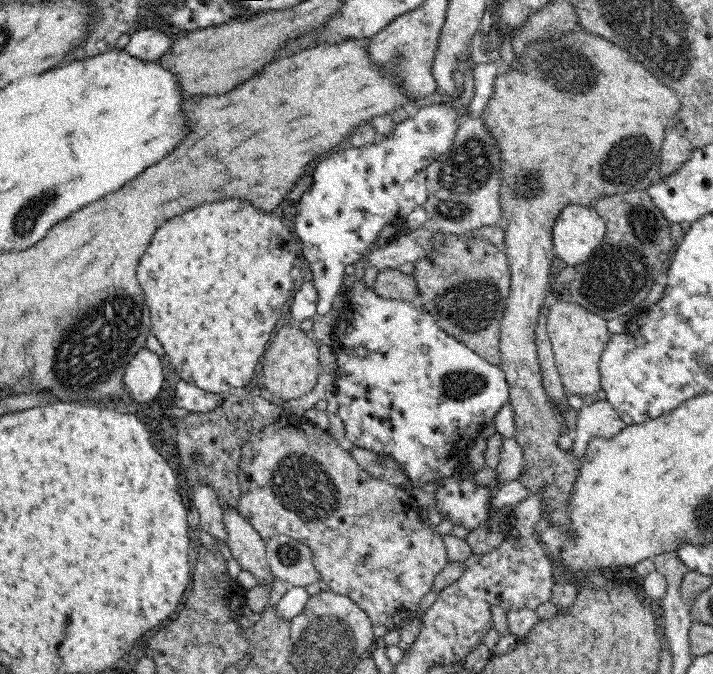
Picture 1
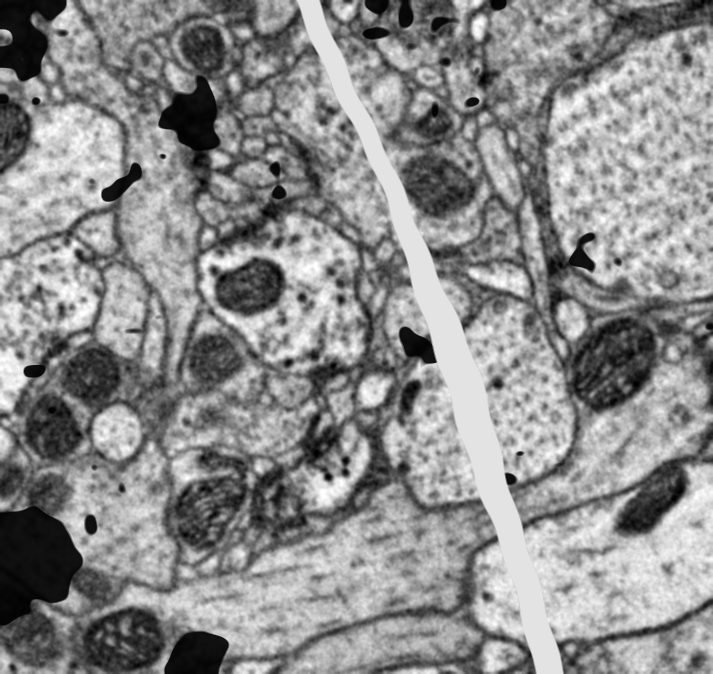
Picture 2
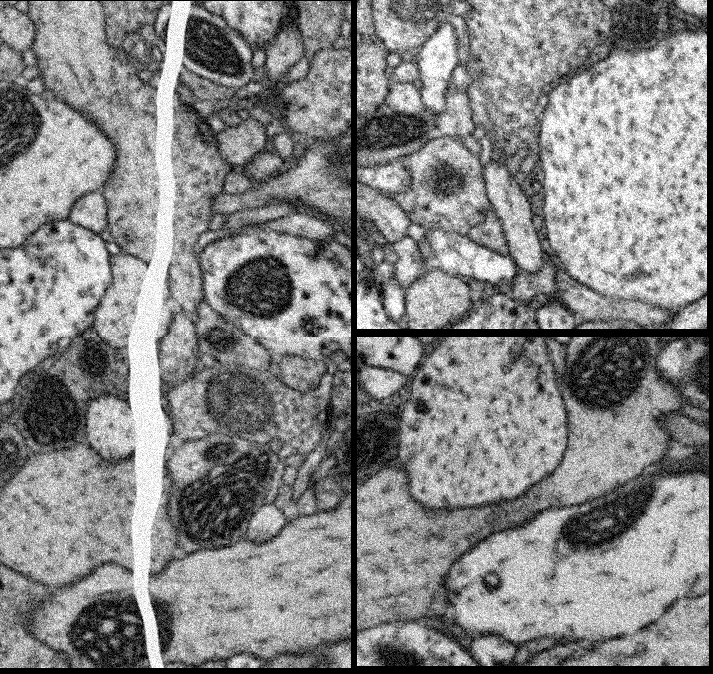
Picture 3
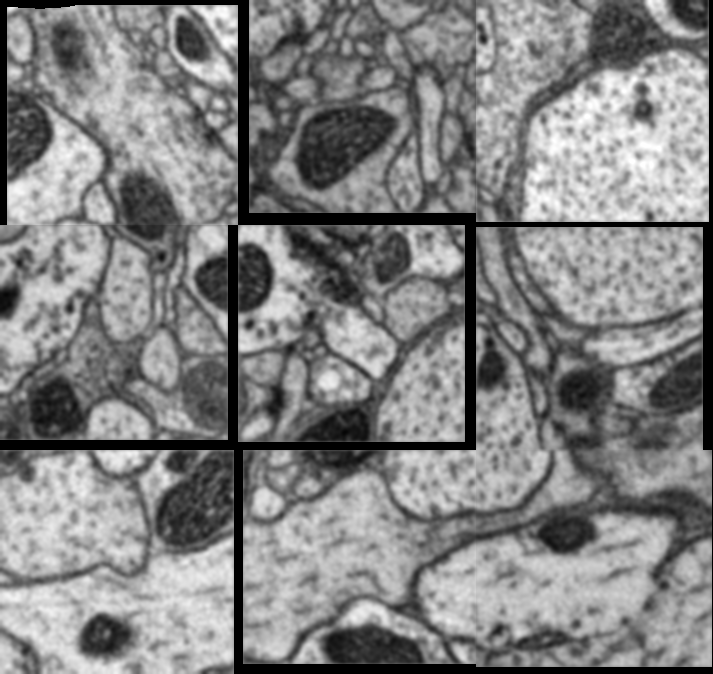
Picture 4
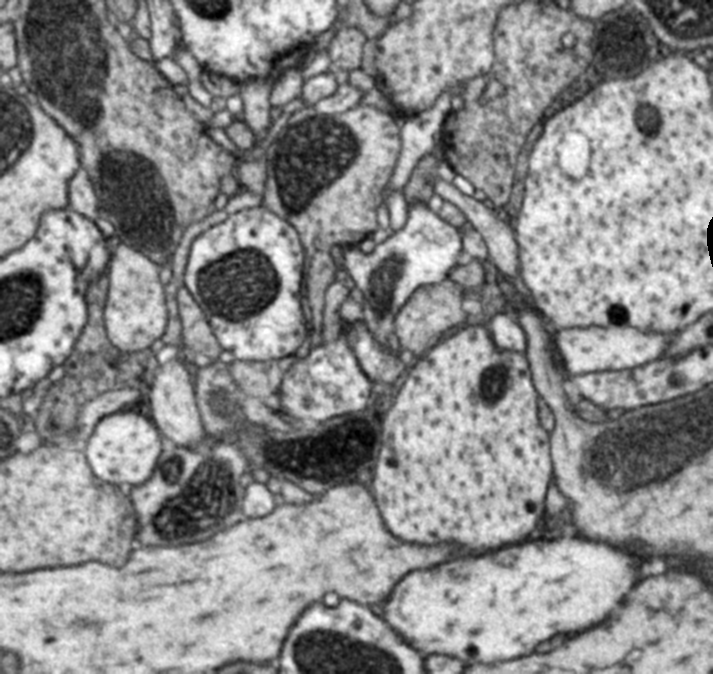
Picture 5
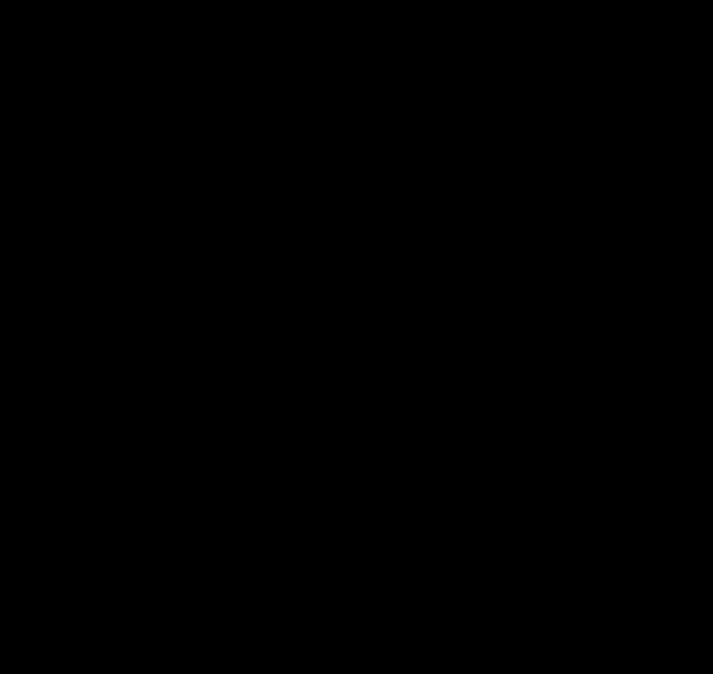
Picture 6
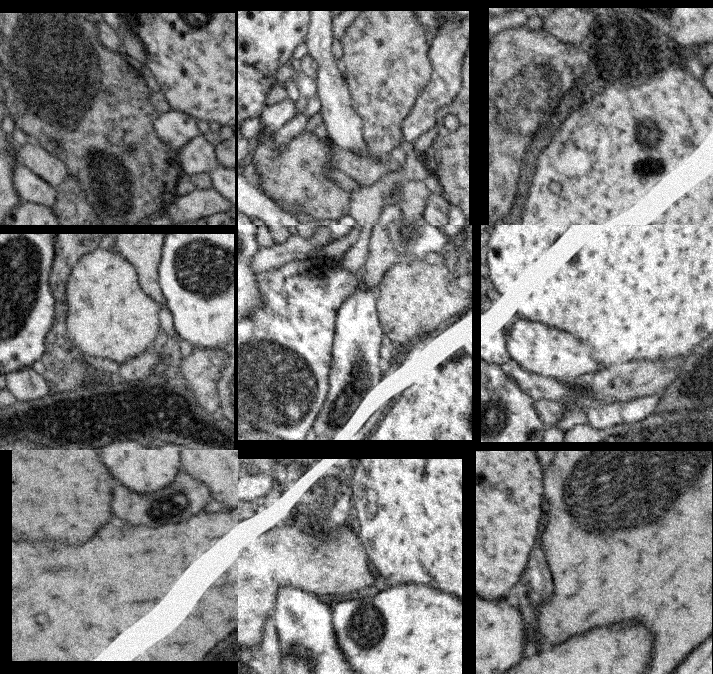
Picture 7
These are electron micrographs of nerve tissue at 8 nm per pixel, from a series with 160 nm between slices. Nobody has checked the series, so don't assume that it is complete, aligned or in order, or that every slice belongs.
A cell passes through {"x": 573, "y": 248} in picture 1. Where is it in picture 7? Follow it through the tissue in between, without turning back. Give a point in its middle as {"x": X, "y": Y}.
{"x": 142, "y": 454}

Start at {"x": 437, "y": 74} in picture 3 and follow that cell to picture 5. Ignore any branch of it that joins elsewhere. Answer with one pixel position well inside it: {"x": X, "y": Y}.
{"x": 424, "y": 252}

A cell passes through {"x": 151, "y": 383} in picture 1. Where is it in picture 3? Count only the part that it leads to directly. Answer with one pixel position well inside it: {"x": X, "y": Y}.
{"x": 555, "y": 320}

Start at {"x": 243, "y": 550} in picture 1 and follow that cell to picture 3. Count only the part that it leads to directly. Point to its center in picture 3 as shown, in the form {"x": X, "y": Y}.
{"x": 505, "y": 196}

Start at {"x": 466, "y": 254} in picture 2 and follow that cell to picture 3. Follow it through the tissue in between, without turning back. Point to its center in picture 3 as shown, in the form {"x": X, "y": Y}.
{"x": 489, "y": 233}

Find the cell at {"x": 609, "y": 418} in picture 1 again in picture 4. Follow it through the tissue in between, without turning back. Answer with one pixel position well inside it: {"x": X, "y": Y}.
{"x": 99, "y": 208}

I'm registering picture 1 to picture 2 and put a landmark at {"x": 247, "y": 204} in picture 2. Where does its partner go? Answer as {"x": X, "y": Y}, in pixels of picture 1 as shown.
{"x": 470, "y": 463}

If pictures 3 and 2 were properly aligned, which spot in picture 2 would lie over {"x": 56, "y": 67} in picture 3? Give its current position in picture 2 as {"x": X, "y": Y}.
{"x": 47, "y": 73}

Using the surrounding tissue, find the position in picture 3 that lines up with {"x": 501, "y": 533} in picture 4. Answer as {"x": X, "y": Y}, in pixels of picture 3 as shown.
{"x": 510, "y": 533}

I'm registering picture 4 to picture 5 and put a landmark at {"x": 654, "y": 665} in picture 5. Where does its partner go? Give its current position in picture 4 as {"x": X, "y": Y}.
{"x": 652, "y": 657}

